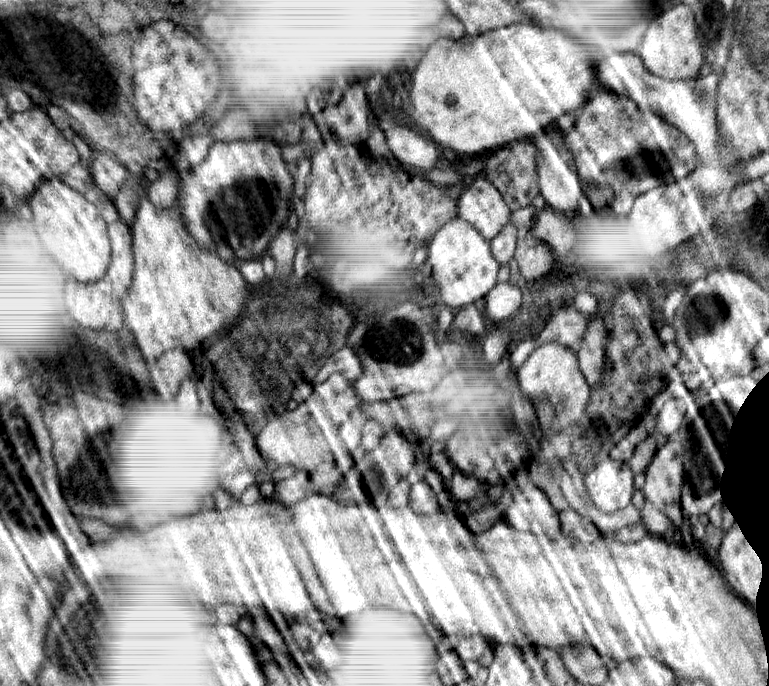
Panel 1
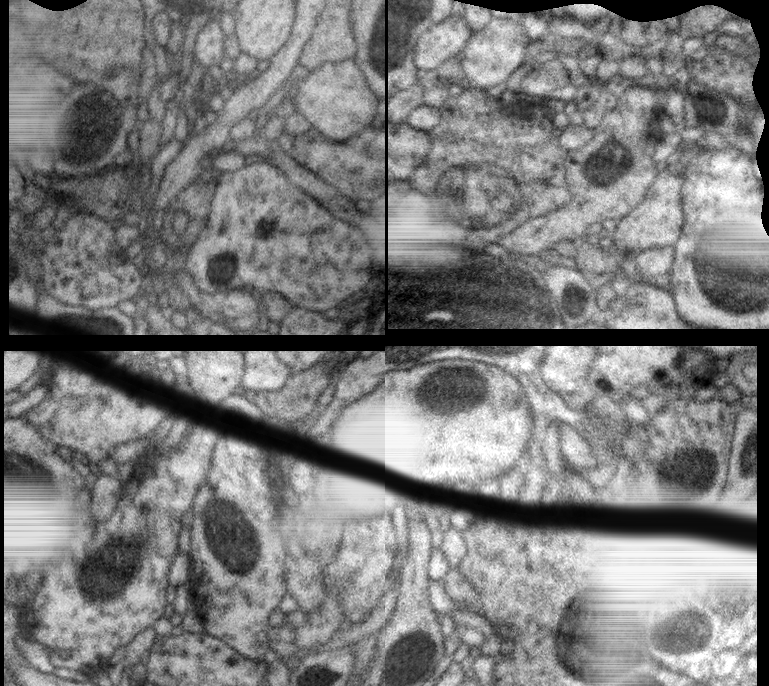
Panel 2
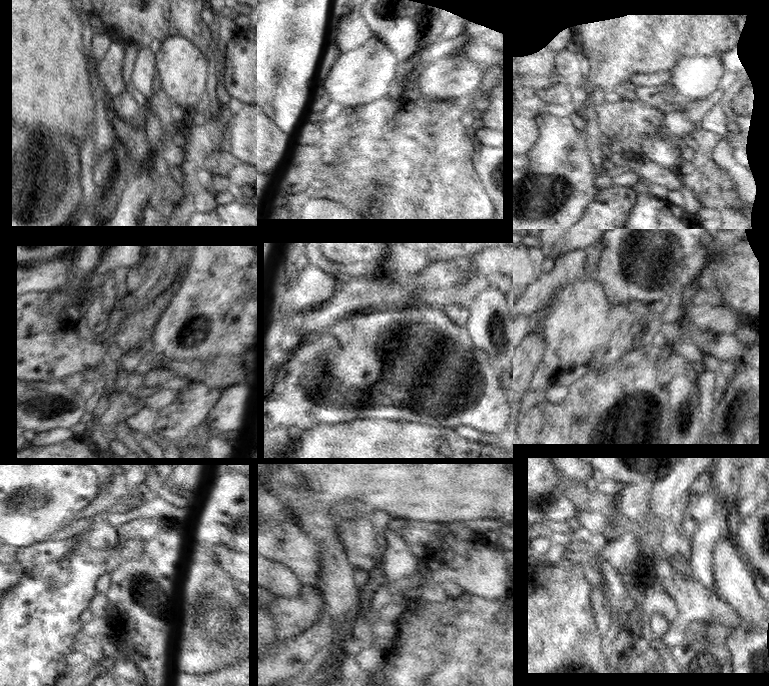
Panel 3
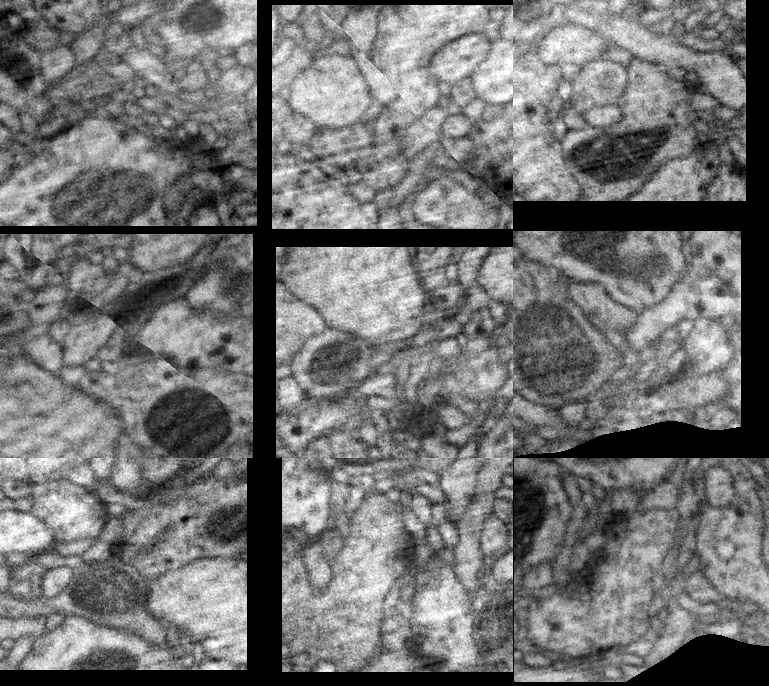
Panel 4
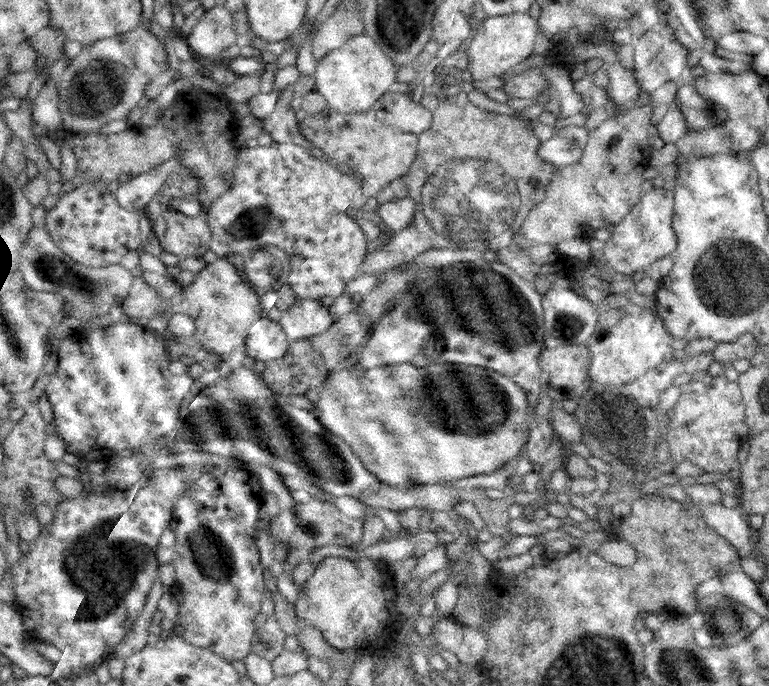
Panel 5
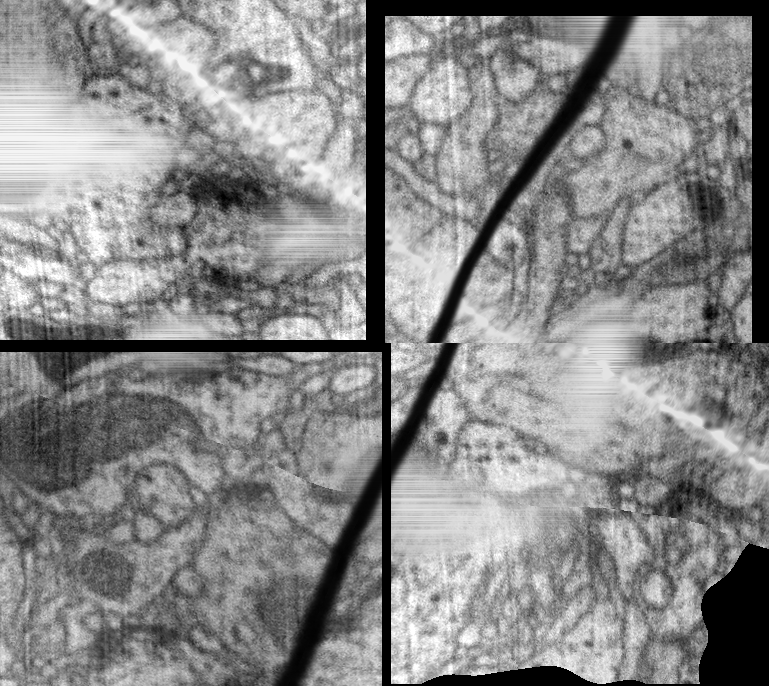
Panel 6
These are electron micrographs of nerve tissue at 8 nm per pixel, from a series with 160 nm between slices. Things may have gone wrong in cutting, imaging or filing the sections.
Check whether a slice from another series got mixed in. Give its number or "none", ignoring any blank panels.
1

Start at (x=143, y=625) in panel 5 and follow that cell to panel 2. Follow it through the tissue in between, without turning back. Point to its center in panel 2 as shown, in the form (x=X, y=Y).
(x=136, y=650)

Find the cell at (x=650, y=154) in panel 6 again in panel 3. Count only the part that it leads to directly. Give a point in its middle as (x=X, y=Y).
(x=536, y=205)

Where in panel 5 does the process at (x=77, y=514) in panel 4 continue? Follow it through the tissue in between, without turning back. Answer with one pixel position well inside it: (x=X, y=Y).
(x=304, y=319)

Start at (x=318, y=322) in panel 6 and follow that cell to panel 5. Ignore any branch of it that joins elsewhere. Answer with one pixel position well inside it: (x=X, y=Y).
(x=265, y=340)

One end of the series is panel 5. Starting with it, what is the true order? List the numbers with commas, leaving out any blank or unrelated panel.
5, 2, 3, 4, 6

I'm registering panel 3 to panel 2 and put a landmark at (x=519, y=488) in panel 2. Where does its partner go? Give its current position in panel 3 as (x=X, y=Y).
(x=477, y=520)

